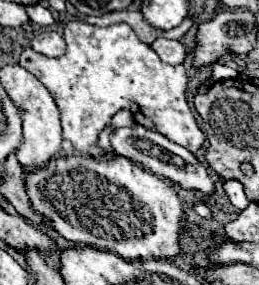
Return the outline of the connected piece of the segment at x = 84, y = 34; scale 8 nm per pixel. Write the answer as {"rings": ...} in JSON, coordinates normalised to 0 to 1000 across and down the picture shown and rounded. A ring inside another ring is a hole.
{"rings":[[[274,74],[251,88],[251,151],[259,179],[220,207],[97,172],[73,228],[189,312],[236,396],[243,481],[274,495],[297,530],[351,551],[413,544],[375,516],[375,488],[398,446],[421,439],[436,404],[467,382],[506,389],[521,432],[560,453],[606,460],[730,530],[776,523],[792,474],[761,446],[714,347],[722,249],[707,228],[668,235],[629,221],[575,158],[529,137],[490,81],[375,95],[320,74]]]}

